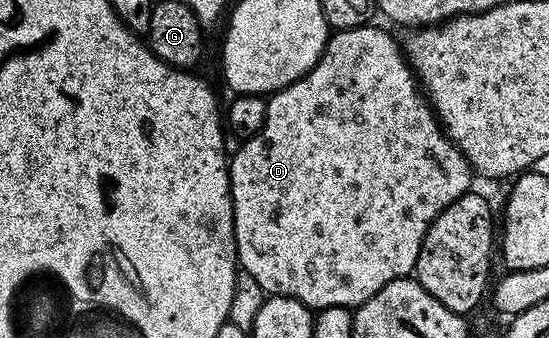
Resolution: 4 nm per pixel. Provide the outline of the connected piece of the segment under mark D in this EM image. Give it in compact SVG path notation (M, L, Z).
M367 24L356 28L348 28L347 30L334 30L326 39L326 51L320 56L320 60L313 66L303 78L297 78L292 84L288 84L282 90L275 90L268 98L268 116L264 120L264 128L260 128L258 134L253 134L251 138L245 139L241 143L242 146L238 151L233 151L232 157L228 162L230 172L230 195L234 201L234 239L236 240L236 252L238 253L238 265L241 270L248 272L252 276L252 280L256 280L256 284L260 284L260 288L265 290L267 295L288 296L300 300L305 306L310 307L311 311L317 312L324 308L332 308L333 306L349 306L357 308L363 302L367 302L372 296L376 296L376 292L380 292L380 288L384 288L384 284L388 284L397 278L404 278L413 275L414 265L420 256L420 248L424 236L428 232L428 228L436 220L436 216L440 216L440 212L444 212L444 208L448 208L456 200L460 200L460 196L471 193L470 174L472 175L472 167L470 161L466 159L456 147L454 142L447 136L446 131L442 129L442 123L434 116L433 109L423 91L420 89L419 83L416 81L415 75L412 73L411 67L407 65L408 59L398 46L394 43L394 38L386 30L381 30L375 24Z

